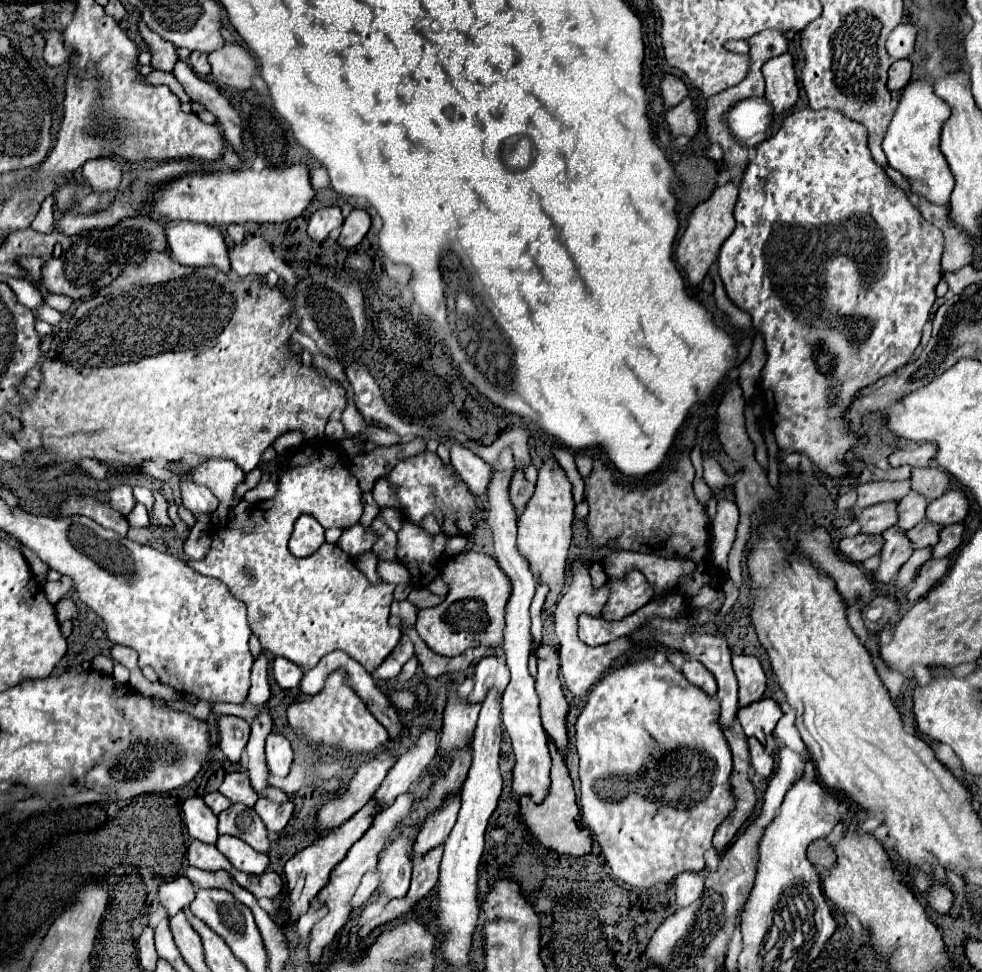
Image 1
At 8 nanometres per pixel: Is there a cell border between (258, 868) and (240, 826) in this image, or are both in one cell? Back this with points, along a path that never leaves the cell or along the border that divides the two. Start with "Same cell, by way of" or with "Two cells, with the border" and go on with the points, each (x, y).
Two cells, with the border (219, 835), (229, 834), (230, 836), (235, 836), (249, 844), (254, 850), (267, 853)

